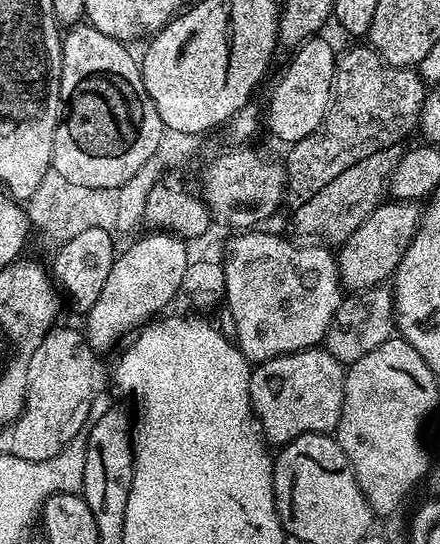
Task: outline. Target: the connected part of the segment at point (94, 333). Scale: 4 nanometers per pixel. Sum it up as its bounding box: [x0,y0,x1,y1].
[85,231,192,351]

